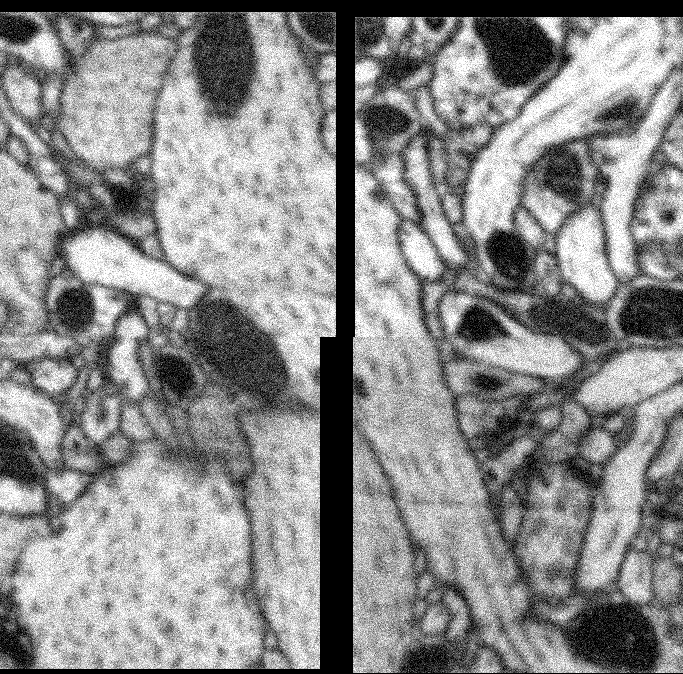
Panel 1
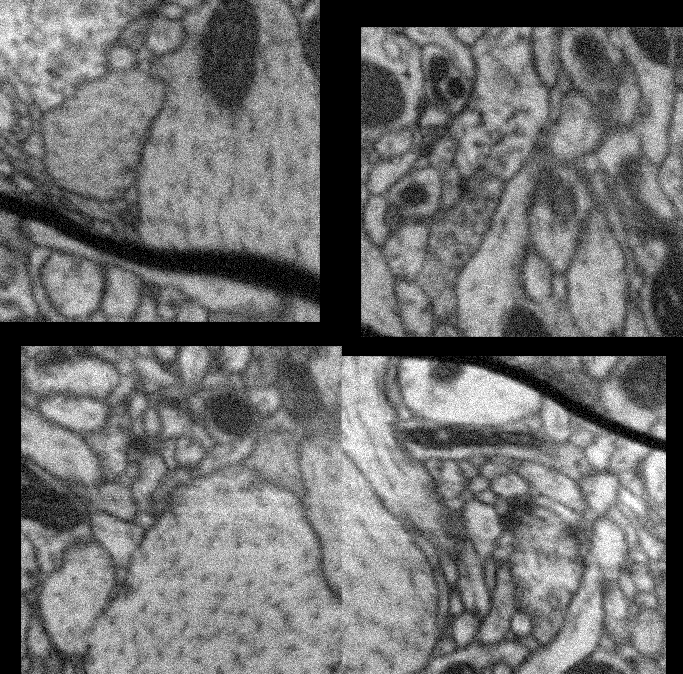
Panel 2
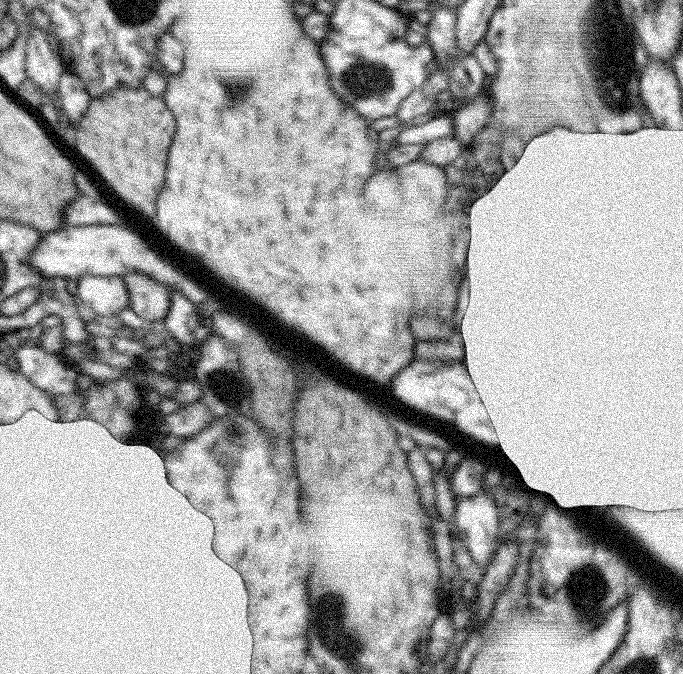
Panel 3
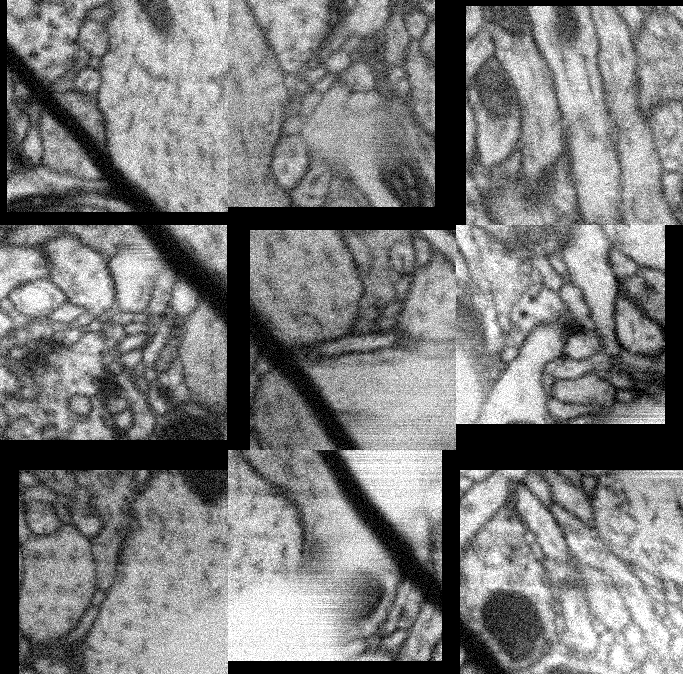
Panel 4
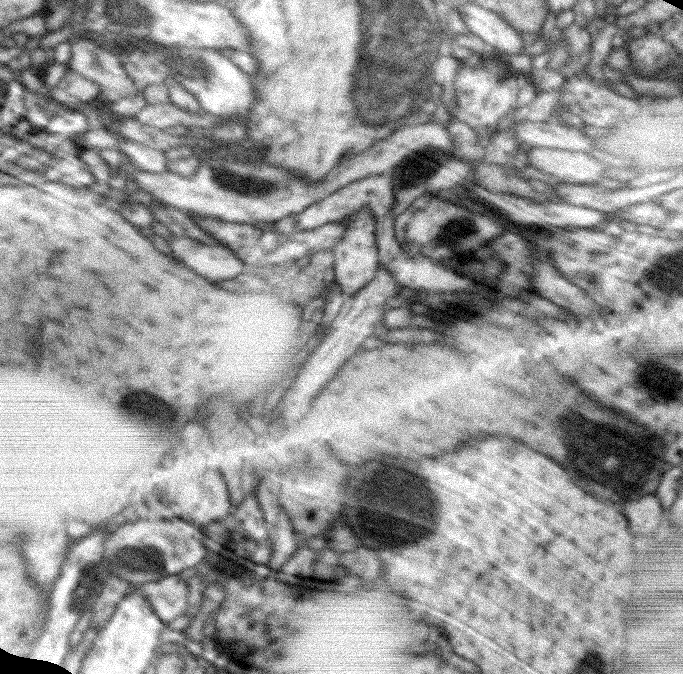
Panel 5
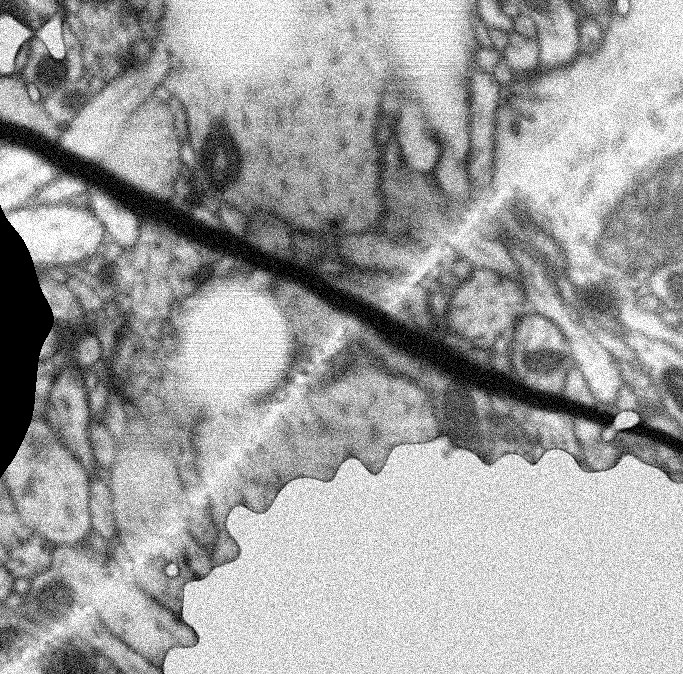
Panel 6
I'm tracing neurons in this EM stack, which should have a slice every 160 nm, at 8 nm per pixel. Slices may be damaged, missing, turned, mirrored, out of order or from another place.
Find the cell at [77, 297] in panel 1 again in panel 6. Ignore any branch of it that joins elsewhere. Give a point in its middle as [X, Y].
[121, 223]

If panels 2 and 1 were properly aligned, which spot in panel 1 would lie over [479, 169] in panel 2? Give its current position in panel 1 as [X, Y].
[470, 106]

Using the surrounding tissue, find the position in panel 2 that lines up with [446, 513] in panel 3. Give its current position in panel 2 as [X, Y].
[421, 516]

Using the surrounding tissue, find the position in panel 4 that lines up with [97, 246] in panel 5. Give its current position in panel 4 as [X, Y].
[238, 104]

